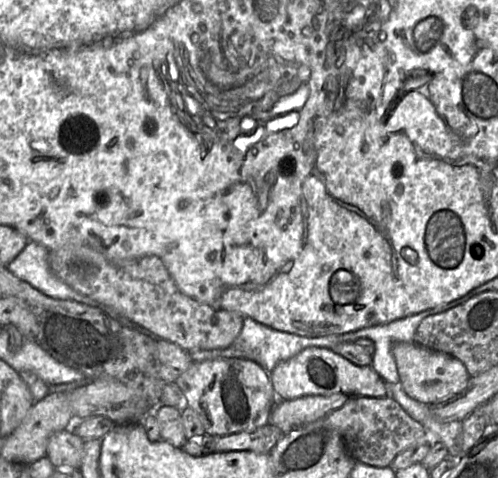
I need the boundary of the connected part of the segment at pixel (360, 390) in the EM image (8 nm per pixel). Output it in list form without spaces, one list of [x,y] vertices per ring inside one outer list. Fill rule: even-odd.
[[[308,347],[294,357],[279,362],[270,372],[270,379],[278,401],[336,393],[342,393],[349,397],[387,396],[385,382],[372,366],[356,365],[327,347]]]

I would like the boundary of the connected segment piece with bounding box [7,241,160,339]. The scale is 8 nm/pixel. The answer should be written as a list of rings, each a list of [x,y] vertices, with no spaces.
[[[28,241],[25,248],[7,265],[7,268],[16,277],[28,282],[49,297],[75,300],[100,308],[122,325],[160,339],[150,330],[121,315],[112,307],[81,294],[60,280],[50,269],[49,250],[37,242]]]

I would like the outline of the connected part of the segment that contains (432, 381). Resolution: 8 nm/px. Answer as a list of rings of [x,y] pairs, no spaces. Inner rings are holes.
[[[395,342],[392,354],[404,391],[411,398],[425,404],[439,403],[454,397],[465,389],[470,379],[466,366],[458,358],[414,342]]]

